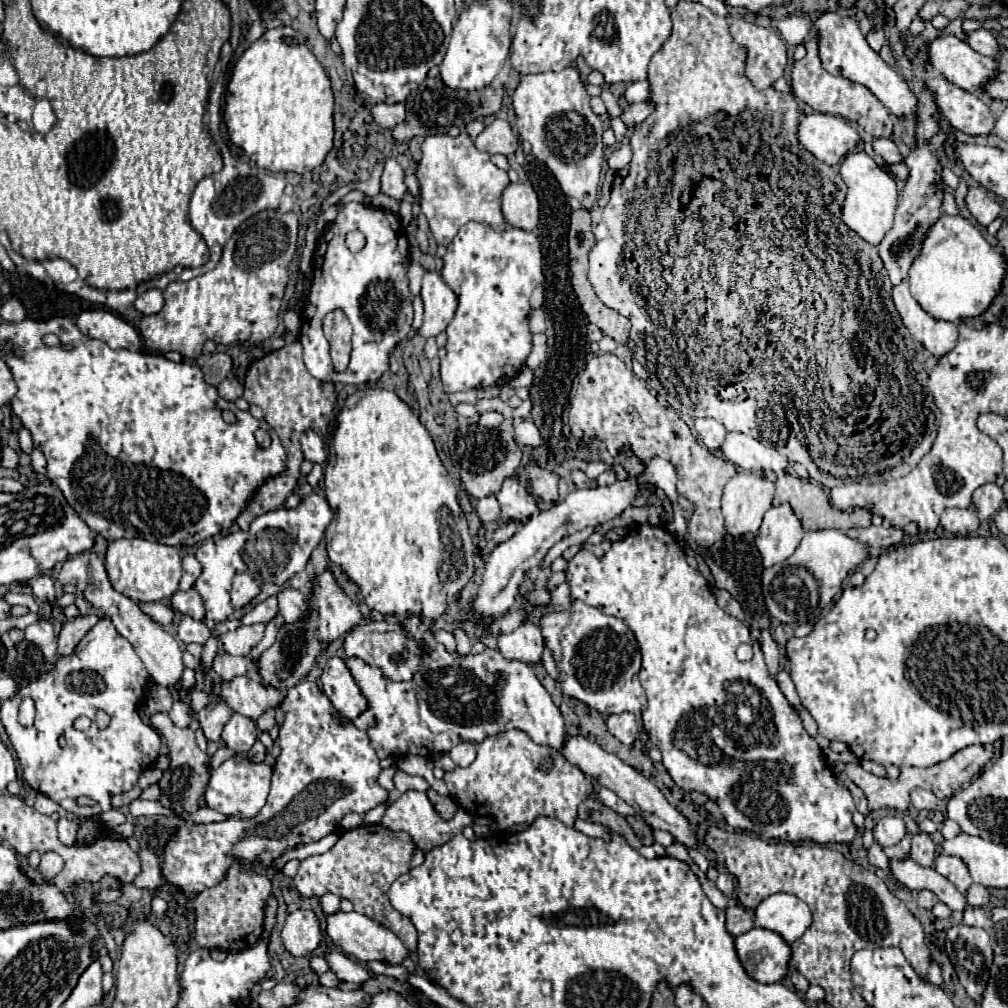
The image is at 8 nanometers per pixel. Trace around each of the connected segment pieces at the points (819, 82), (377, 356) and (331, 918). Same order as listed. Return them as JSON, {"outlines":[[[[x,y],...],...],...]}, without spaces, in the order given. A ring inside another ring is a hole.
{"outlines":[[[[813,36],[807,38],[805,48],[807,48],[805,58],[793,62],[793,70],[791,70],[791,90],[793,90],[793,94],[799,100],[803,100],[807,106],[811,106],[815,112],[837,114],[841,118],[857,122],[873,138],[889,138],[891,132],[893,132],[893,122],[889,118],[889,110],[873,96],[873,92],[867,90],[861,84],[855,84],[855,82],[847,80],[847,78],[831,76],[821,66],[819,54],[817,54],[817,38],[813,38]]],[[[349,202],[339,208],[335,222],[323,234],[321,254],[314,254],[314,278],[299,338],[303,344],[305,366],[311,376],[323,382],[361,386],[375,384],[389,368],[391,350],[407,338],[413,322],[407,252],[407,234],[395,214],[359,202]],[[351,230],[363,232],[367,240],[363,250],[355,254],[345,246],[345,234]],[[333,310],[343,310],[353,326],[351,362],[345,372],[335,372],[329,356],[330,345],[323,333],[323,318]]],[[[335,912],[329,914],[327,918],[327,926],[325,932],[327,936],[333,940],[333,944],[345,952],[347,956],[353,956],[355,960],[387,960],[391,964],[401,964],[403,958],[407,958],[407,948],[403,946],[403,942],[399,942],[399,938],[395,938],[395,934],[391,934],[391,930],[387,930],[385,926],[379,926],[377,922],[371,922],[371,918],[357,914],[357,912]]]]}

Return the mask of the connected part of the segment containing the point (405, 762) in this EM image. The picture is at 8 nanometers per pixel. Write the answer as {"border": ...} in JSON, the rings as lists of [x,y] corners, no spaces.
{"border":[[[405,756],[401,758],[401,770],[405,770],[407,774],[415,774],[415,776],[423,776],[429,786],[433,786],[441,796],[449,796],[449,790],[445,786],[443,780],[437,780],[433,776],[433,762],[429,758],[429,764],[427,764],[427,758],[421,758],[421,756]]]}

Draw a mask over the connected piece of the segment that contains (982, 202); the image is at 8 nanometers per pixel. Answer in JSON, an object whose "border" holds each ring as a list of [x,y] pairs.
{"border":[[[969,188],[965,196],[965,204],[981,226],[991,224],[1001,214],[1001,206],[995,200],[991,200],[981,188]]]}

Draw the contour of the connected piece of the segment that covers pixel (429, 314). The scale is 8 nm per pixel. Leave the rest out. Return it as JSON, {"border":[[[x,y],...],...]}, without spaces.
{"border":[[[425,272],[421,296],[425,304],[425,320],[419,332],[425,338],[431,338],[443,332],[453,320],[453,314],[457,310],[457,296],[445,284],[439,272]]]}

